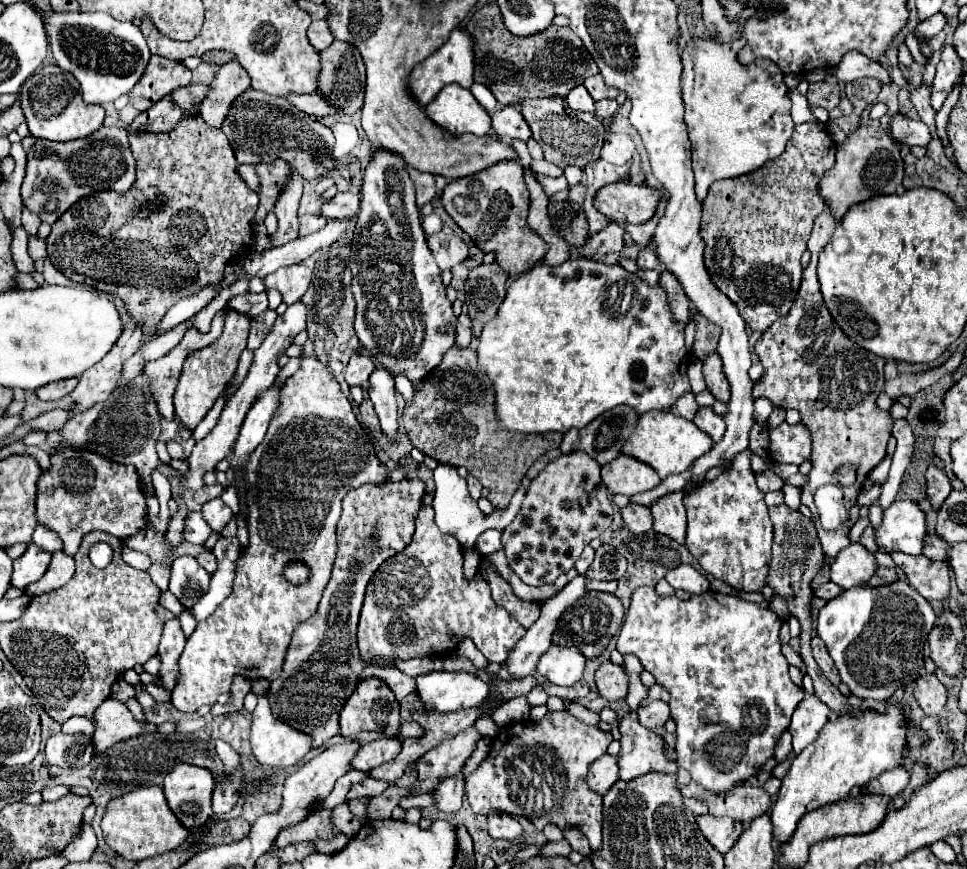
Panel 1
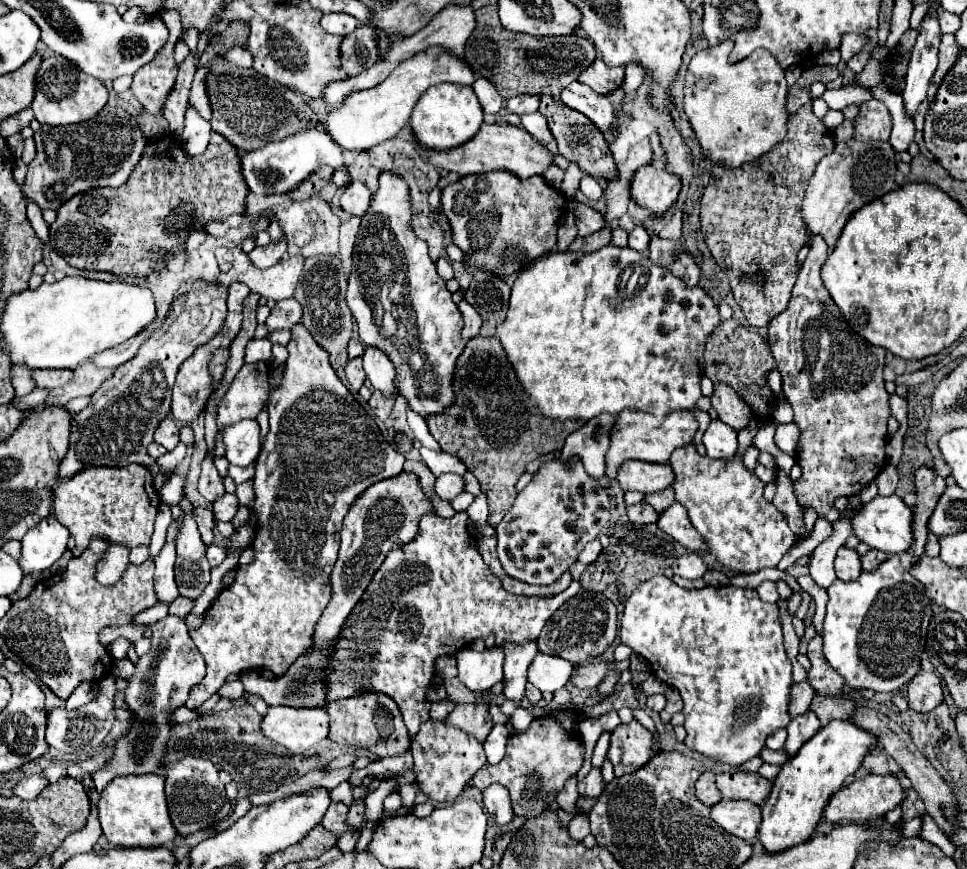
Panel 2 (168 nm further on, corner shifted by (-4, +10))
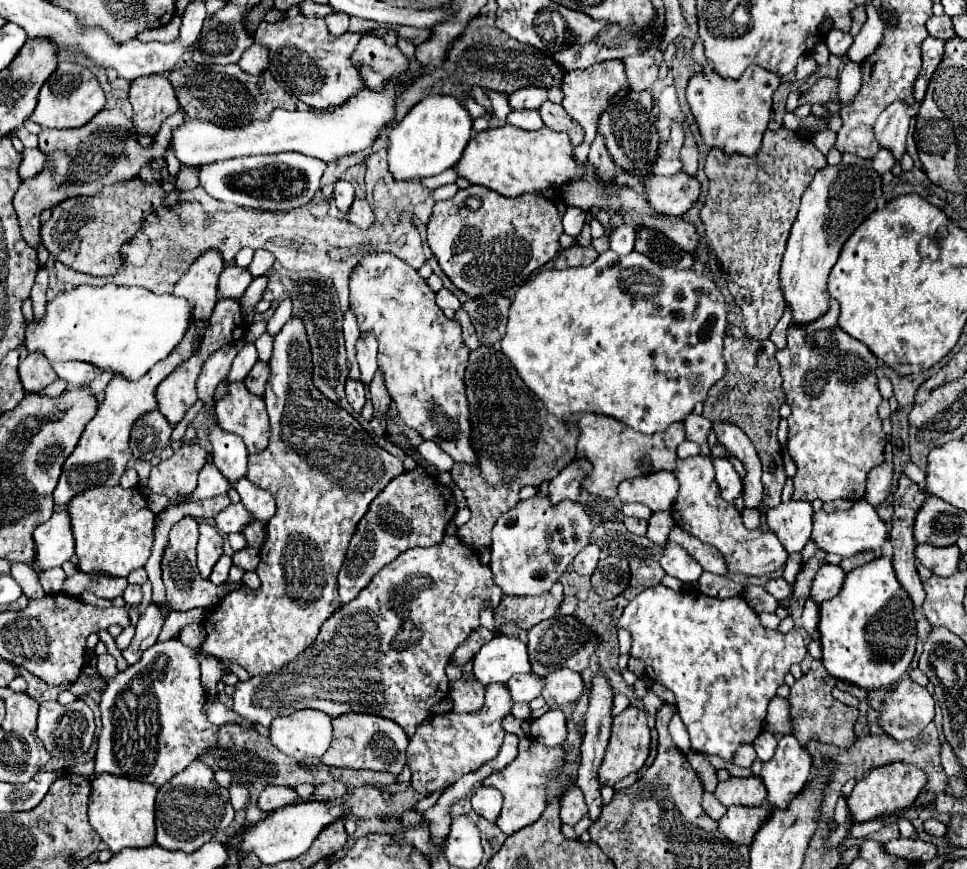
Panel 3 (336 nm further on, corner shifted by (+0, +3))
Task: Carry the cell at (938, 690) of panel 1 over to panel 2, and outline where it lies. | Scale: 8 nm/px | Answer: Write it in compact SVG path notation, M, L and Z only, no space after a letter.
M920 672L908 682L908 706L914 712L926 714L942 702L942 684L934 672Z

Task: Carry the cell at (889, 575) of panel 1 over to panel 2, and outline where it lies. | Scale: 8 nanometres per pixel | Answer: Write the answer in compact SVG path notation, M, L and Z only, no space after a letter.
M870 550L868 554L862 556L862 570L874 570L874 568L878 568L884 562L884 558L886 558L884 552Z

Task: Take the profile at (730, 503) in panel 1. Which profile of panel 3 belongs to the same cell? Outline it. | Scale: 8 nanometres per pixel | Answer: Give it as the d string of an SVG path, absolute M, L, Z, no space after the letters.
M686 457L686 459L676 459L676 469L674 475L680 483L678 497L672 505L672 517L676 525L680 523L682 529L690 531L694 537L700 541L714 545L726 559L726 567L730 573L744 573L744 575L768 575L776 569L782 569L788 551L776 537L776 533L766 527L758 529L748 529L742 523L742 513L736 509L734 503L724 501L720 495L720 487L714 481L714 467L710 457Z

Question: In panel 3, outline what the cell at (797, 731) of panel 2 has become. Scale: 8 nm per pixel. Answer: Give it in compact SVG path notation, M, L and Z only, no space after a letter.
M782 735L776 755L764 763L760 775L768 789L768 803L772 807L788 807L792 795L806 785L810 771L812 757L808 749L794 735Z

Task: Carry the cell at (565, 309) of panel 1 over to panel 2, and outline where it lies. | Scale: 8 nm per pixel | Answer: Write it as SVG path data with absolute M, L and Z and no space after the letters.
M604 246L592 254L584 252L552 252L542 258L538 258L532 266L528 266L514 282L508 316L496 330L498 340L502 342L508 360L512 362L514 370L518 372L520 384L526 388L530 398L540 406L542 414L546 418L558 418L558 420L590 420L602 412L618 414L622 410L640 410L650 412L656 418L664 418L664 414L670 414L672 410L694 410L698 398L700 398L700 380L704 376L704 346L706 340L712 336L712 330L720 324L718 306L712 300L708 292L704 292L700 286L688 288L680 278L676 278L670 270L664 270L662 266L656 266L648 254L640 254L632 248L618 248L618 246Z

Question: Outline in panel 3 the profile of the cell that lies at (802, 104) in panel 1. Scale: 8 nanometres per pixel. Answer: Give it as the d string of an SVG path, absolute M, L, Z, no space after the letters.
M844 153L838 165L826 165L814 175L810 187L802 195L800 211L792 225L780 269L784 299L792 307L796 325L810 323L828 309L826 281L830 269L838 261L846 239L878 207L880 197L882 175L872 167L872 159Z

